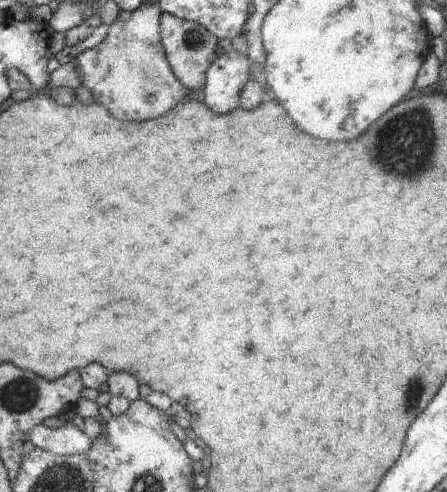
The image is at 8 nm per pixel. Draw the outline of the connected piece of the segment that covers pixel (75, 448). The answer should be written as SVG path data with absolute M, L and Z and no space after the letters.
M72 422L59 429L51 429L46 425L38 425L29 434L29 440L36 449L53 455L87 455L93 442L86 433L77 430Z

